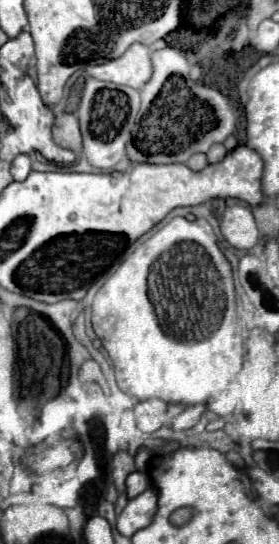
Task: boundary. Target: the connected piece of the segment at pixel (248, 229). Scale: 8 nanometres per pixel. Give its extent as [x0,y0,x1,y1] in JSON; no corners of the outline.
[221,205,259,251]

